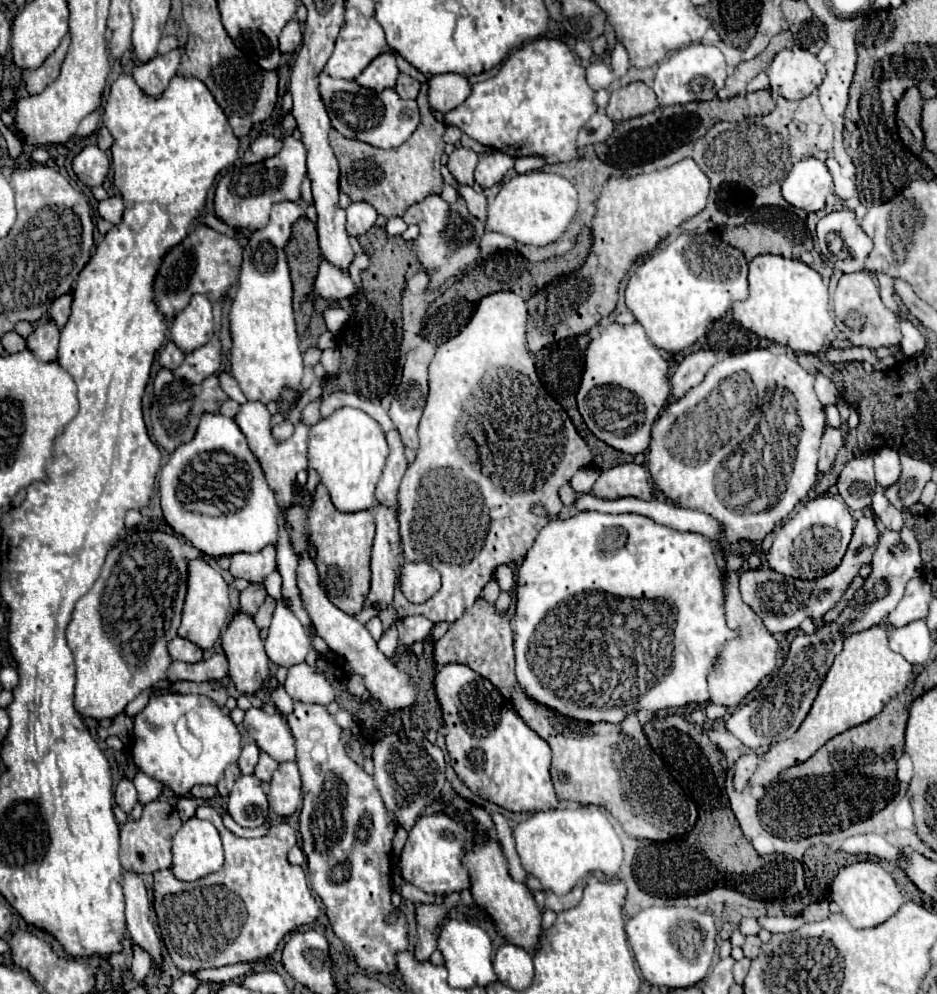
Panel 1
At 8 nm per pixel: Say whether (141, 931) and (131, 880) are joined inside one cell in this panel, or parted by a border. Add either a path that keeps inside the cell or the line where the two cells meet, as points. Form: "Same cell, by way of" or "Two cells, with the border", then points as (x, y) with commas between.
Same cell, by way of (132, 908)

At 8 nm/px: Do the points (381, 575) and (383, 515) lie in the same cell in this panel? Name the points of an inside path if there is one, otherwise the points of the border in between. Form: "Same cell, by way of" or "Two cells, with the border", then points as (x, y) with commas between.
Same cell, by way of (380, 547)

